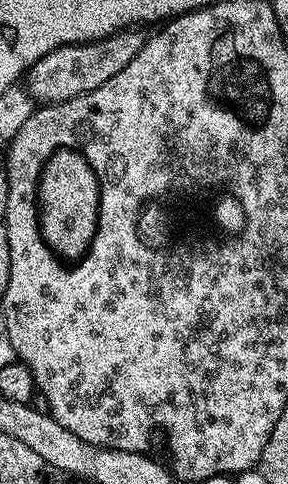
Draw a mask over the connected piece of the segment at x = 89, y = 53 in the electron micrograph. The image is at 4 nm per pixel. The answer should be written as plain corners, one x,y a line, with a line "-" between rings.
139,28
122,29
119,33
110,35
101,41
88,41
84,45
63,45
50,55
42,55
34,67
30,67
26,74
26,88
28,94
37,106
57,105
66,103
70,99
78,99
78,95
86,95
96,87
102,87
114,79
142,51
146,40
145,34

